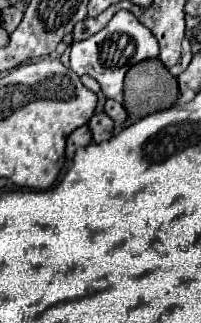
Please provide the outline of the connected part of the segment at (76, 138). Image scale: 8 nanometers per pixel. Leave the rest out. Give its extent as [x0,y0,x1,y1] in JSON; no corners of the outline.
[71,126,91,148]

